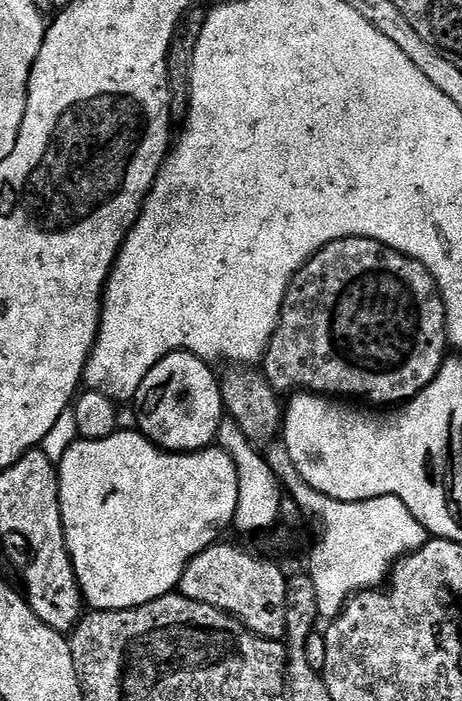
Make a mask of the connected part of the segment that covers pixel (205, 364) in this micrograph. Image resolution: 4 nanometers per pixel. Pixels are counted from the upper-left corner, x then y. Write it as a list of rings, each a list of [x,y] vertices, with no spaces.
[[[171,352],[142,382],[138,390],[134,407],[136,407],[135,427],[147,439],[165,452],[200,452],[217,443],[220,424],[226,418],[220,382],[217,373],[211,372],[209,361],[199,360],[193,352]]]

